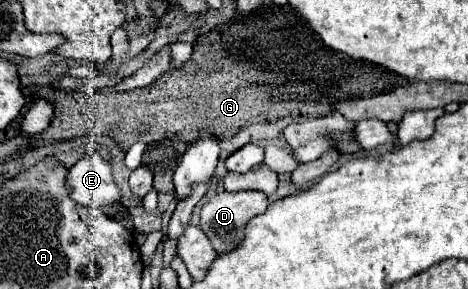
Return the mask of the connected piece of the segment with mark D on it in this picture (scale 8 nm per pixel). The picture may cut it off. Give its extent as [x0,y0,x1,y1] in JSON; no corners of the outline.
[200,191,268,253]

